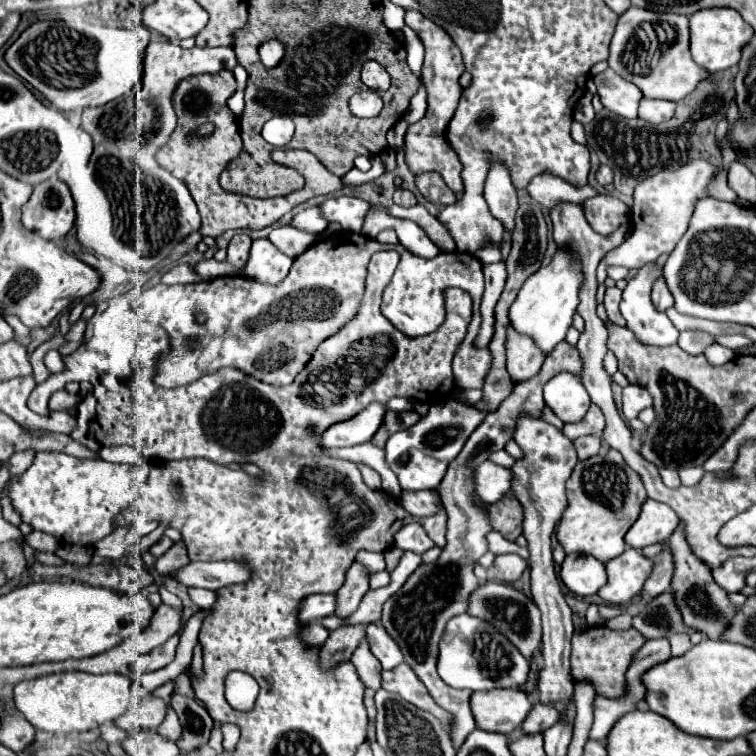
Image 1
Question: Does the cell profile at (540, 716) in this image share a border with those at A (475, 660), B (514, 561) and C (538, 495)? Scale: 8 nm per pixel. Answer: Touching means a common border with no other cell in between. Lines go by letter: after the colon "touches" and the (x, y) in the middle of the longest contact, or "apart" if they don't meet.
A: apart
B: apart
C: touches (552, 708)

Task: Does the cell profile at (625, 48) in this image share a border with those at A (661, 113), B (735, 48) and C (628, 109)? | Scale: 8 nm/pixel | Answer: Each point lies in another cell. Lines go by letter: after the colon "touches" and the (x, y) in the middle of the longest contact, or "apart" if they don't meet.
A: touches (660, 99)
B: touches (690, 50)
C: touches (627, 80)

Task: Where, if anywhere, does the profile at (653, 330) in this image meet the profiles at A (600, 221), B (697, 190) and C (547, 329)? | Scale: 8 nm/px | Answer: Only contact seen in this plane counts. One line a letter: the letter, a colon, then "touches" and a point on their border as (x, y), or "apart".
A: apart
B: touches (646, 264)
C: apart

